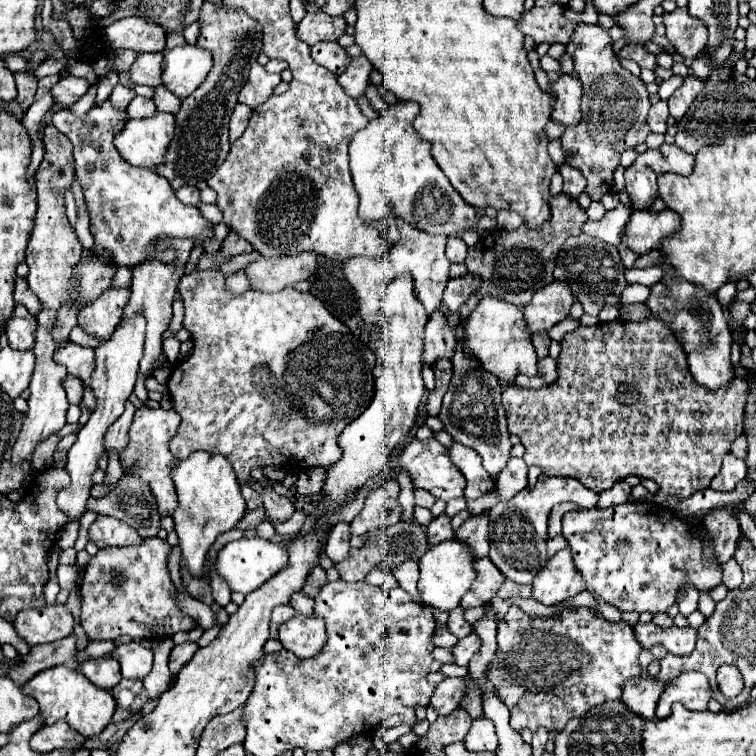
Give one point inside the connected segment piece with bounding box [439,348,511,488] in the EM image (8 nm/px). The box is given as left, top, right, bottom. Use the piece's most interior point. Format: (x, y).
(465, 410)

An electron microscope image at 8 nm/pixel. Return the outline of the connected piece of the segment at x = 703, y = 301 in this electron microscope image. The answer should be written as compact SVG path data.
M665 278L663 282L651 288L651 296L645 302L655 316L671 326L675 336L681 340L683 350L687 352L691 376L709 390L723 388L735 378L731 364L731 332L723 318L723 308L715 296L709 296L703 288L693 288L685 280Z

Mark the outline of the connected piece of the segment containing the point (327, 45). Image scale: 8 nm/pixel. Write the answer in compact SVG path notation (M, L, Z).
M317 42L315 46L311 46L311 56L317 64L329 68L337 76L345 72L345 68L351 62L351 56L347 56L345 48L337 42Z

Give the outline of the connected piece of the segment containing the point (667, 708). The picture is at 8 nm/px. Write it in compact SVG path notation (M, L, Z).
M687 672L687 674L681 674L677 676L675 680L671 680L667 686L665 686L665 692L661 694L661 700L657 704L657 718L663 720L671 714L671 706L673 702L681 702L687 710L707 710L707 702L711 700L711 688L709 688L709 682L705 680L705 676L701 676L701 672Z

